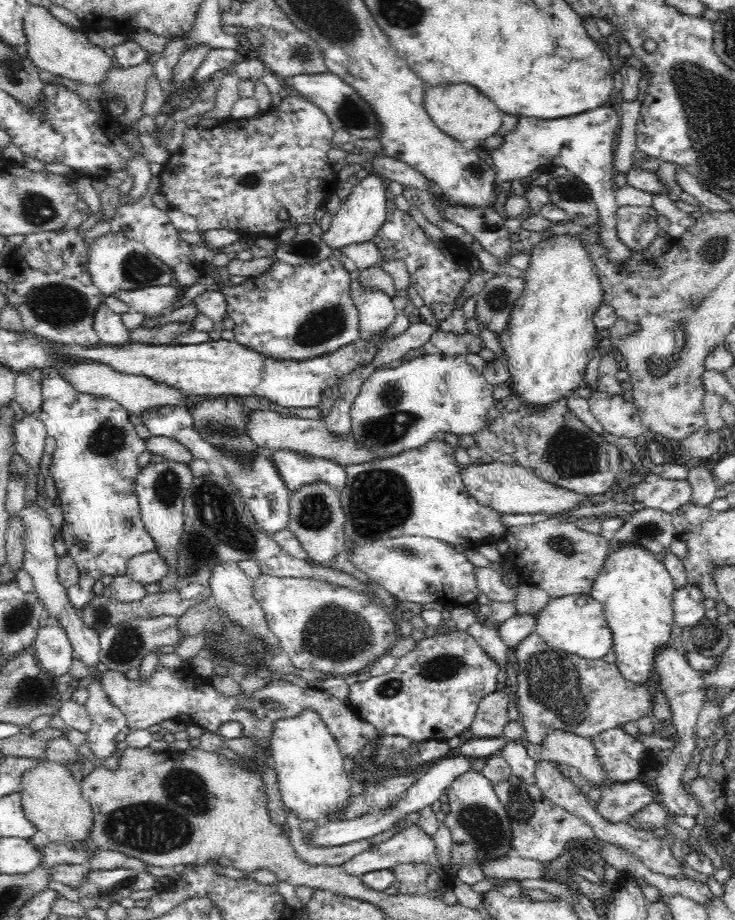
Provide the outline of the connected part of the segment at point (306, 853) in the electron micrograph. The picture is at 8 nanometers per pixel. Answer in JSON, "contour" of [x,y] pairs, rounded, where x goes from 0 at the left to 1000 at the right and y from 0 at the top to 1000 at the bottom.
{"contour":[[[386,877],[386,884],[390,898],[395,900],[393,912],[396,913],[400,926],[403,930],[407,930],[419,939],[461,941],[509,920],[509,917],[502,915],[502,911],[498,911],[498,913],[487,913],[487,915],[479,915],[479,917],[468,917],[468,920],[424,921],[424,918],[416,916],[415,907],[405,900],[407,892],[404,889],[389,877]]]}

